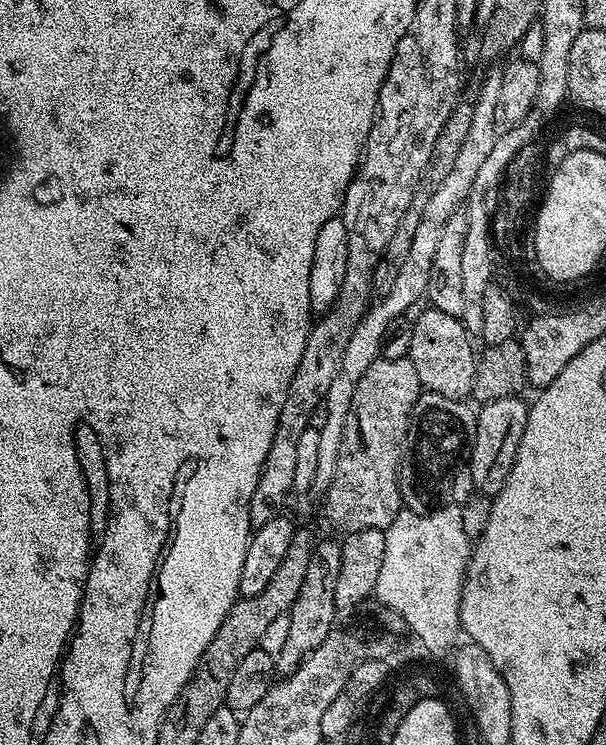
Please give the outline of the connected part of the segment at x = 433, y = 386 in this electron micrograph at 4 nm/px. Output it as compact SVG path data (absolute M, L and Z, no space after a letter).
M429 307L412 322L414 339L410 342L407 359L418 370L421 389L442 394L442 398L467 401L472 396L476 377L477 353L472 353L473 337L464 329L461 317L442 314L442 310Z

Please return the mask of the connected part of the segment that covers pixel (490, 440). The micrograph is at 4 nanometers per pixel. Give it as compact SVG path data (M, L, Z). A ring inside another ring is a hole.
M520 396L489 400L484 409L476 412L476 433L472 439L472 451L467 457L466 466L472 475L476 492L482 496L495 497L506 486L506 478L510 478L510 470L516 461L518 446L522 442L522 434L526 430L529 401Z

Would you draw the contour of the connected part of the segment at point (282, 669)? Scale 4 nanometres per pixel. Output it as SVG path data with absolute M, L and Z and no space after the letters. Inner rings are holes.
M324 540L315 545L312 549L310 566L306 569L306 579L302 582L302 590L298 590L298 598L294 606L288 612L290 618L290 631L286 638L286 646L276 658L276 671L280 674L287 674L295 670L304 657L310 655L334 630L332 624L338 615L338 609L334 602L334 589L338 582L338 569L342 567L342 554L340 544L337 541Z

